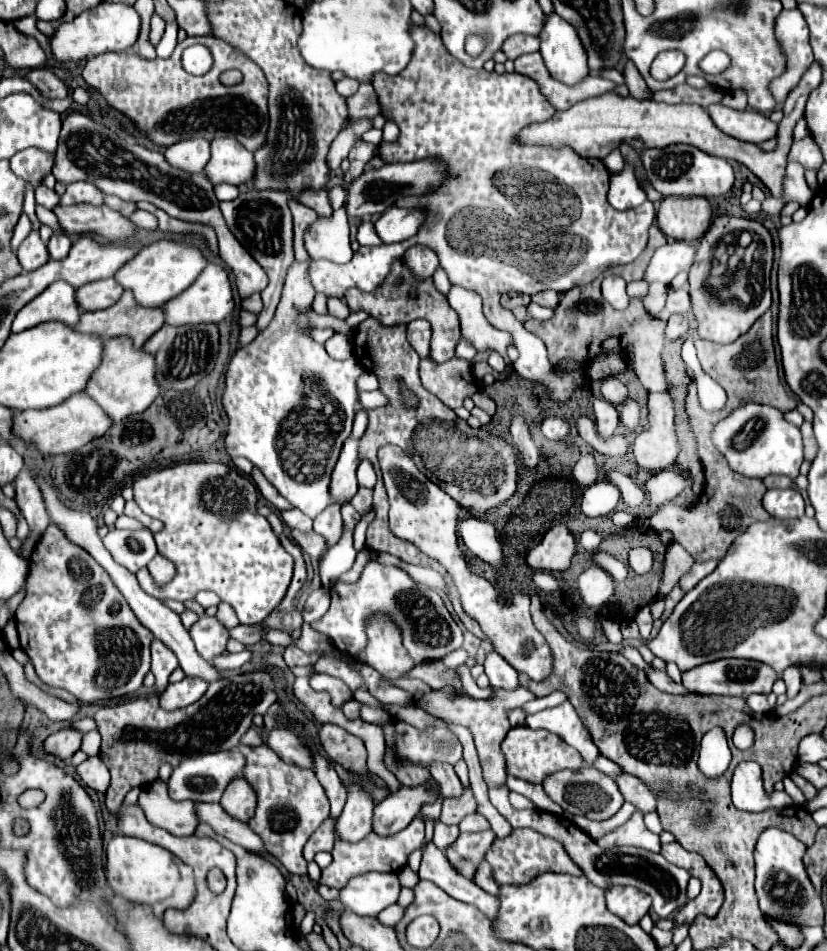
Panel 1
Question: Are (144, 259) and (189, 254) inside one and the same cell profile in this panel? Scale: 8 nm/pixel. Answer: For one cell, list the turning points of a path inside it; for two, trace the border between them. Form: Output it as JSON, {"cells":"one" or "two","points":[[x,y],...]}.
{"cells":"one","points":[[147,255],[177,266]]}

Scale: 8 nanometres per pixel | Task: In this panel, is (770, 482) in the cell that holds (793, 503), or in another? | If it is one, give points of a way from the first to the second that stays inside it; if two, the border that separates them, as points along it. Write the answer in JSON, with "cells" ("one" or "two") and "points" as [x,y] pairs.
{"cells":"two","points":[[767,490],[775,488],[787,489],[794,485]]}

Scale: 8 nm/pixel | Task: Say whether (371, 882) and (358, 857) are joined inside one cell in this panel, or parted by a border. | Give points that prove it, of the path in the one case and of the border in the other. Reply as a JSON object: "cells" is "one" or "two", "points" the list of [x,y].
{"cells":"two","points":[[339,890],[342,890],[344,889],[344,887],[347,887],[348,883],[358,875],[363,875],[369,872],[397,872]]}

